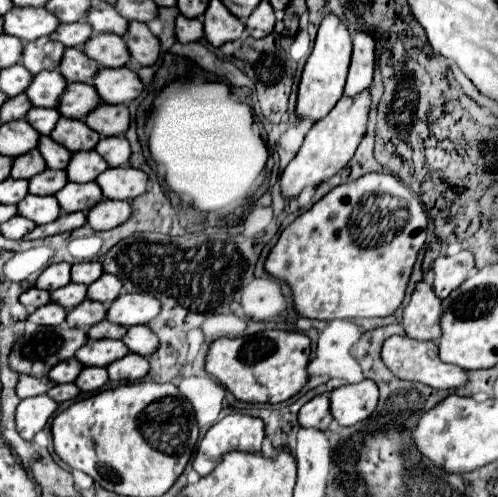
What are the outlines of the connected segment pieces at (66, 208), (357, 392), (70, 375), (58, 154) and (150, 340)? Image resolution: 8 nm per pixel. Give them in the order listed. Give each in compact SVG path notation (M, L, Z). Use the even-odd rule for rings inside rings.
M69 182L61 192L55 194L63 212L89 212L95 204L103 200L103 192L97 182L85 182L85 184L75 184Z
M373 380L347 384L331 392L331 412L339 426L355 426L369 418L379 402L379 388Z
M71 358L71 360L63 360L61 364L57 364L51 372L49 378L53 382L75 382L75 378L79 376L79 370L83 370L83 364L79 364L79 360Z
M41 136L39 152L43 154L47 166L53 168L53 170L65 170L69 160L71 160L71 156L73 156L71 150L63 148L61 144L55 144L55 140L51 140L49 136Z
M131 326L123 338L127 348L135 354L141 354L149 358L159 348L159 338L155 332L151 332L149 326Z

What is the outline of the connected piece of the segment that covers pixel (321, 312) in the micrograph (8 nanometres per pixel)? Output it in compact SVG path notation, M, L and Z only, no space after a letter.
M369 172L325 194L311 210L295 218L279 236L265 260L265 270L291 286L299 316L315 320L391 316L407 294L417 254L427 242L429 216L417 194L393 174Z

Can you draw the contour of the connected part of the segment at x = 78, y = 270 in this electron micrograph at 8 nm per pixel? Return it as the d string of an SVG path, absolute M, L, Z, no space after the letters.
M81 262L81 264L73 264L71 268L71 280L85 286L93 284L101 274L103 274L101 262Z

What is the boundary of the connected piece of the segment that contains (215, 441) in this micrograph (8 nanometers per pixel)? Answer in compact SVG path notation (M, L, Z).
M231 414L213 424L199 444L193 468L199 476L207 476L227 452L261 452L265 438L263 420L247 414Z

